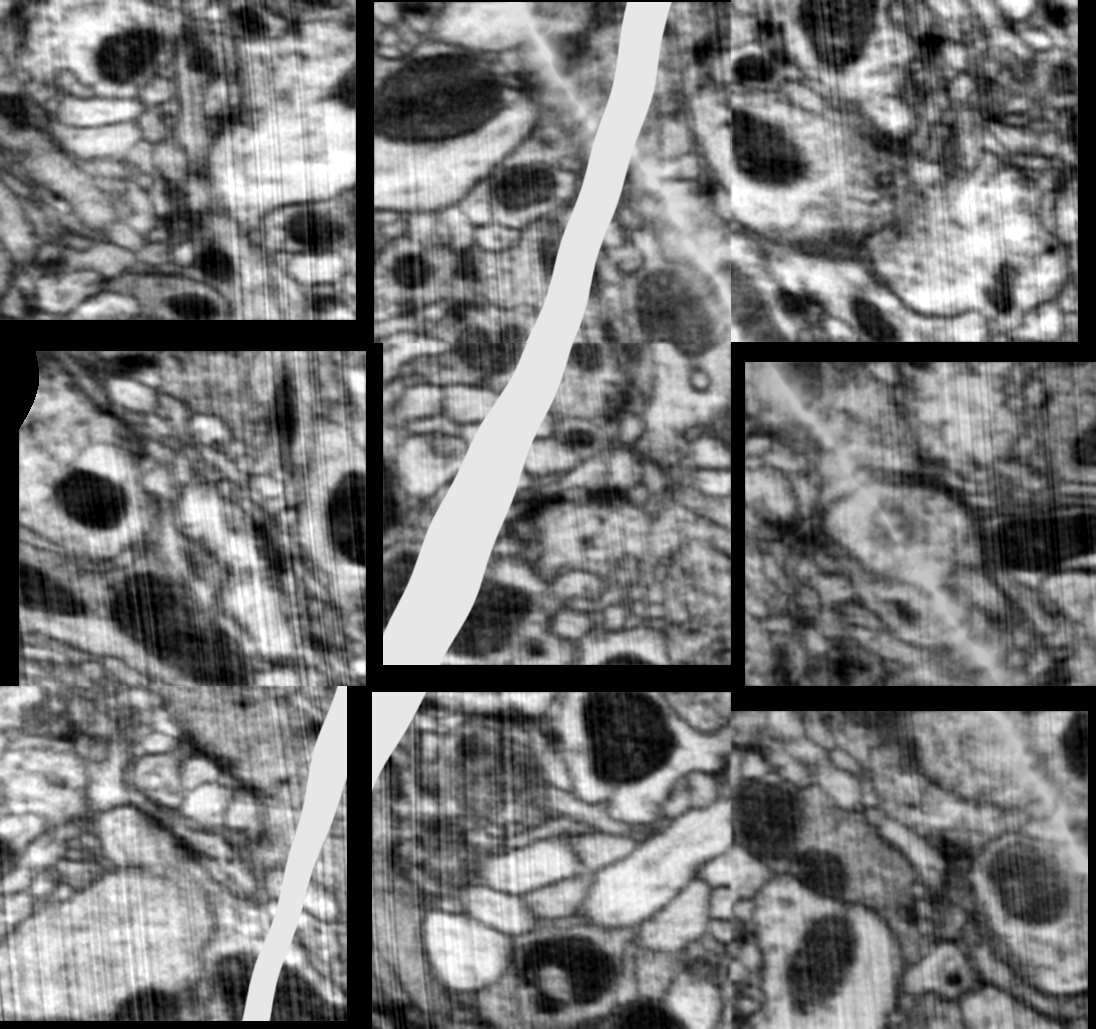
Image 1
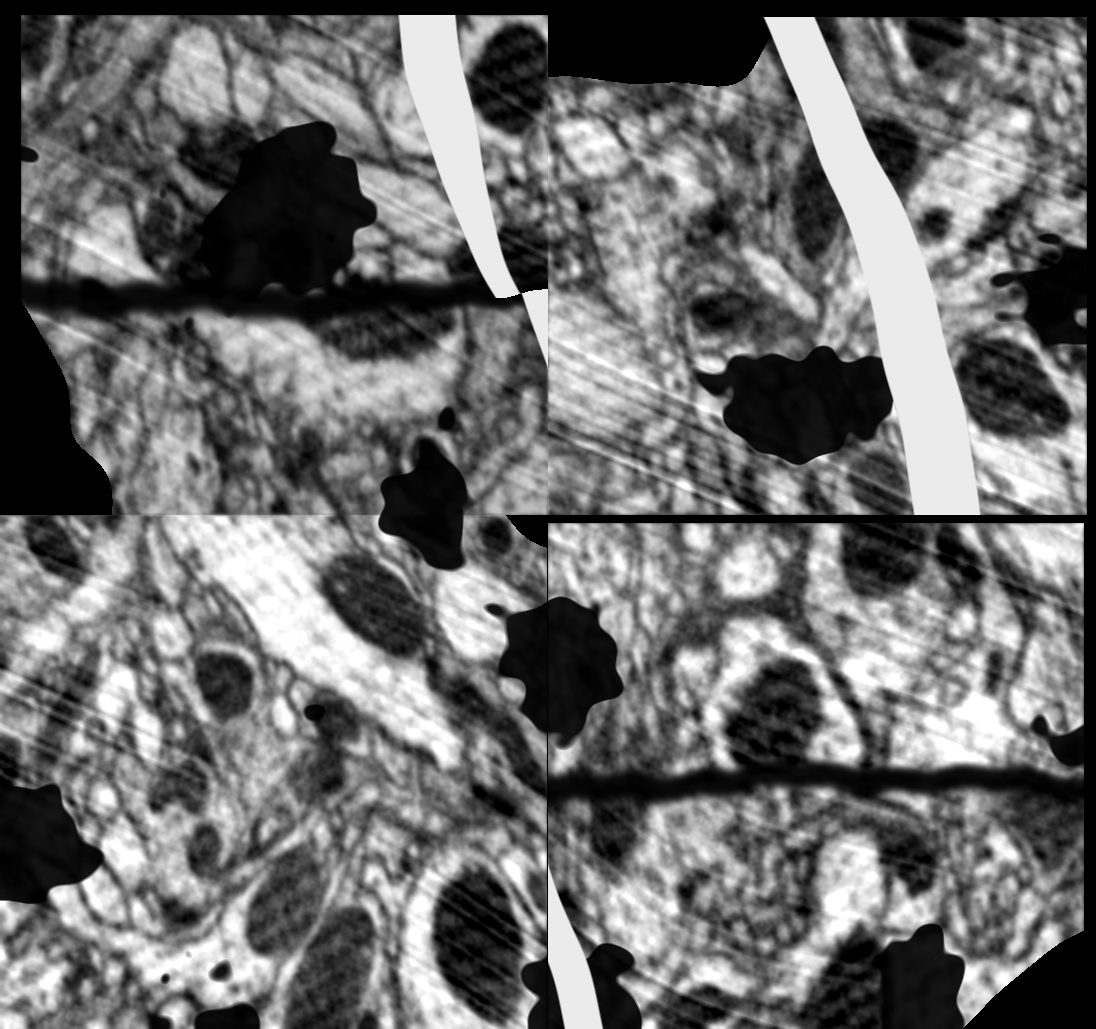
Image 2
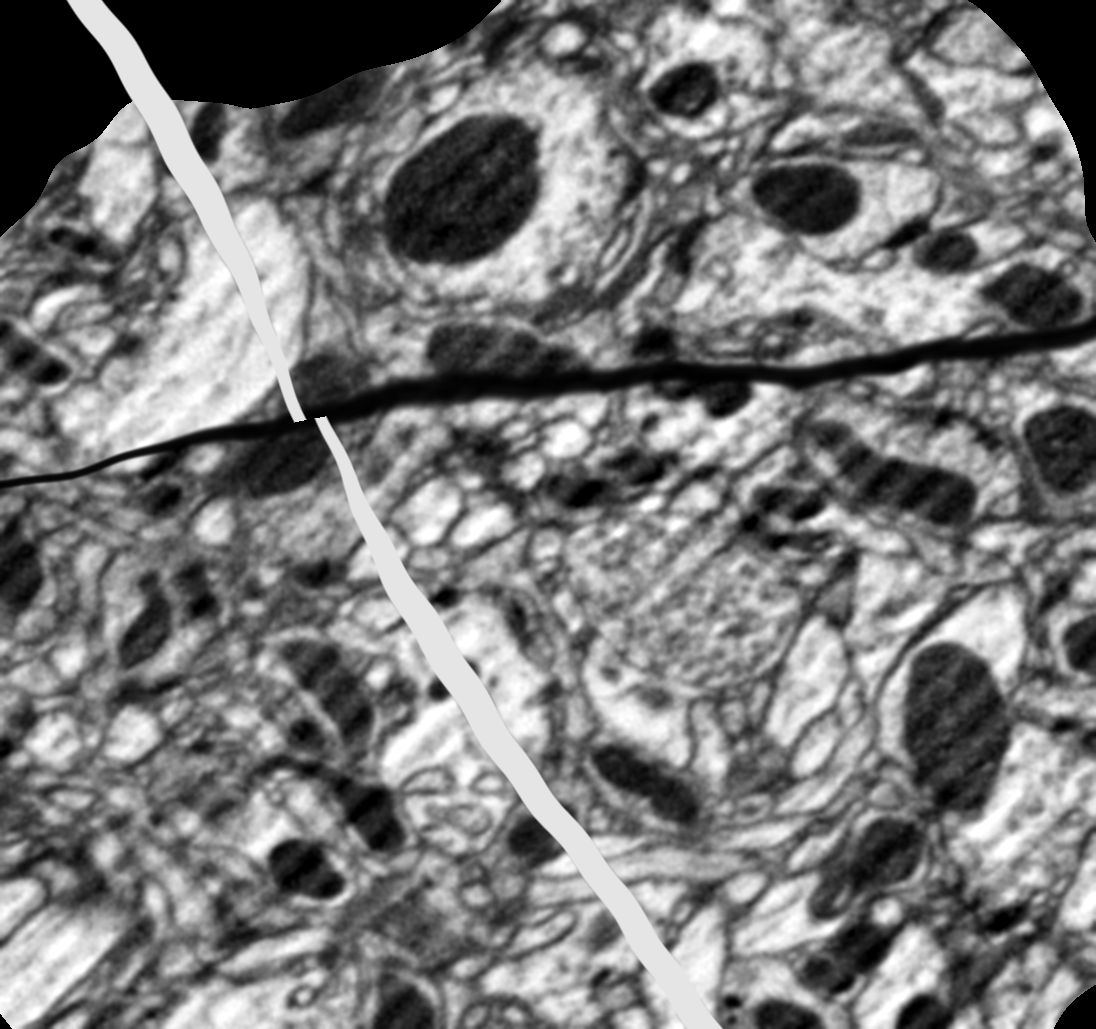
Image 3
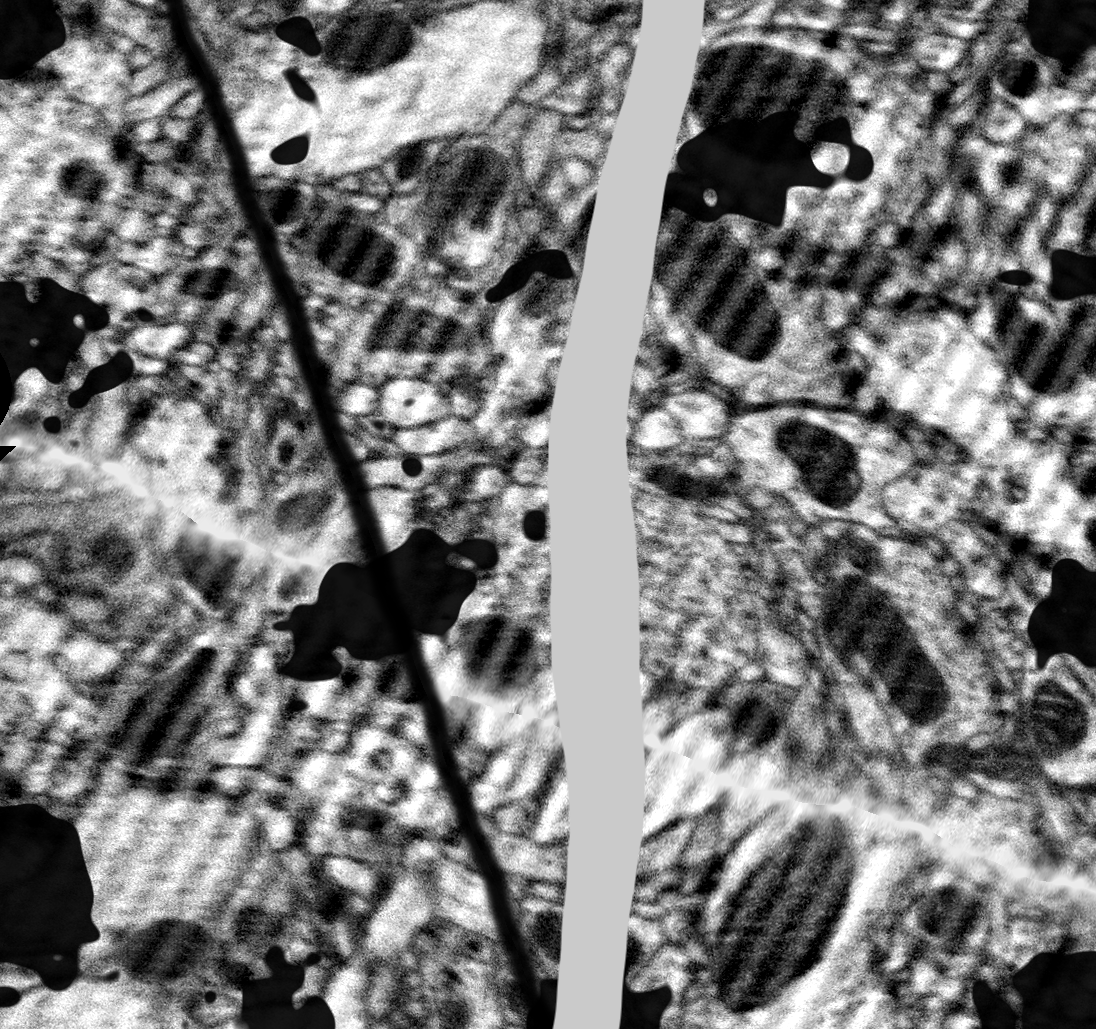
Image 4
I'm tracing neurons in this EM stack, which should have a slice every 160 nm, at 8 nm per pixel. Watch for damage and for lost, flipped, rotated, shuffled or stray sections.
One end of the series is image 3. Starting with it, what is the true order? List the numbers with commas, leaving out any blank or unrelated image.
3, 4, 2, 1

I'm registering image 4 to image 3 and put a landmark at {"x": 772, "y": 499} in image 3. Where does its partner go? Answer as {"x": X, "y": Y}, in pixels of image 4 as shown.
{"x": 798, "y": 573}

